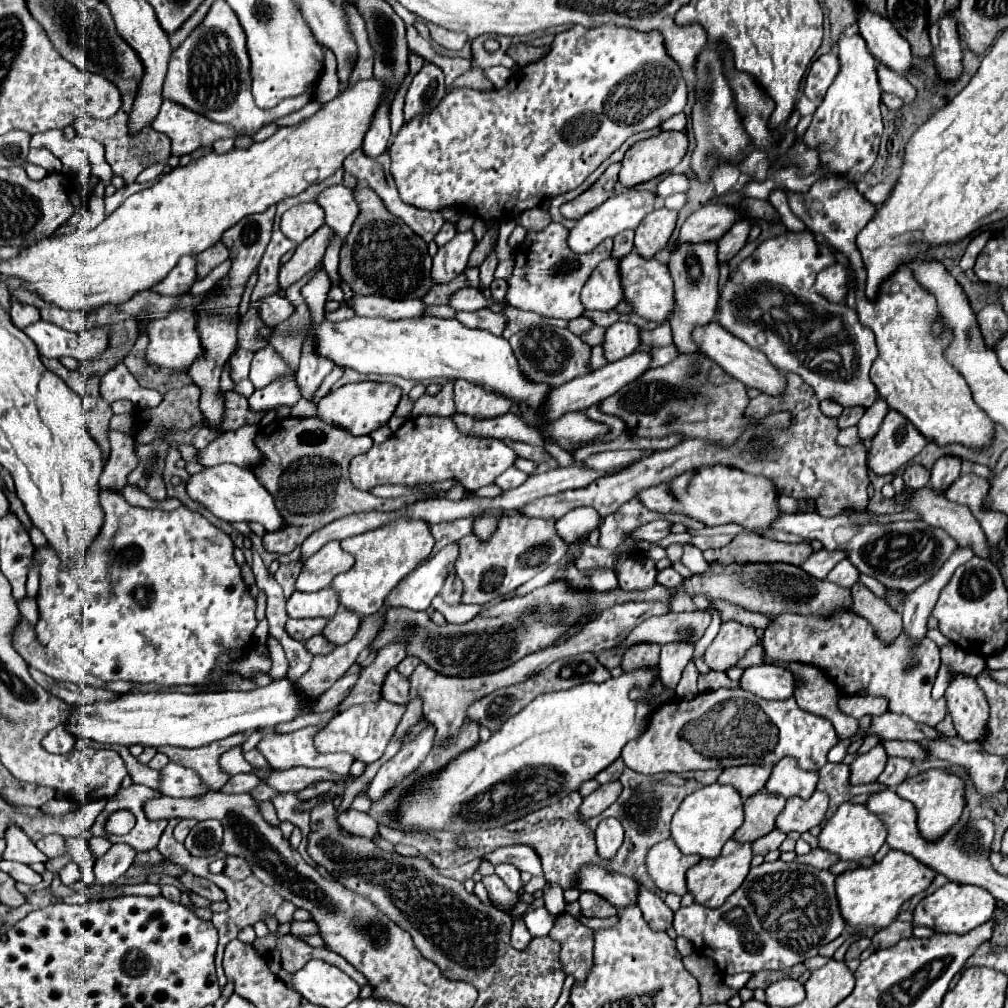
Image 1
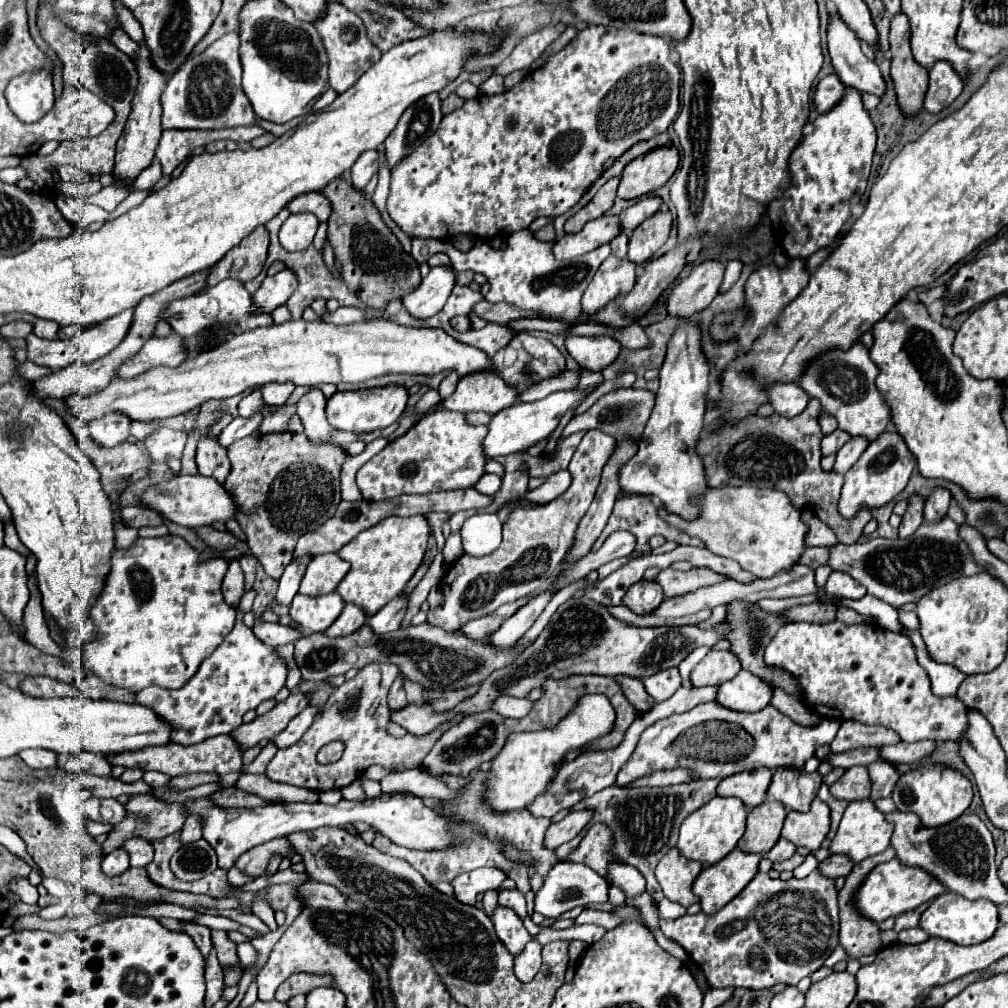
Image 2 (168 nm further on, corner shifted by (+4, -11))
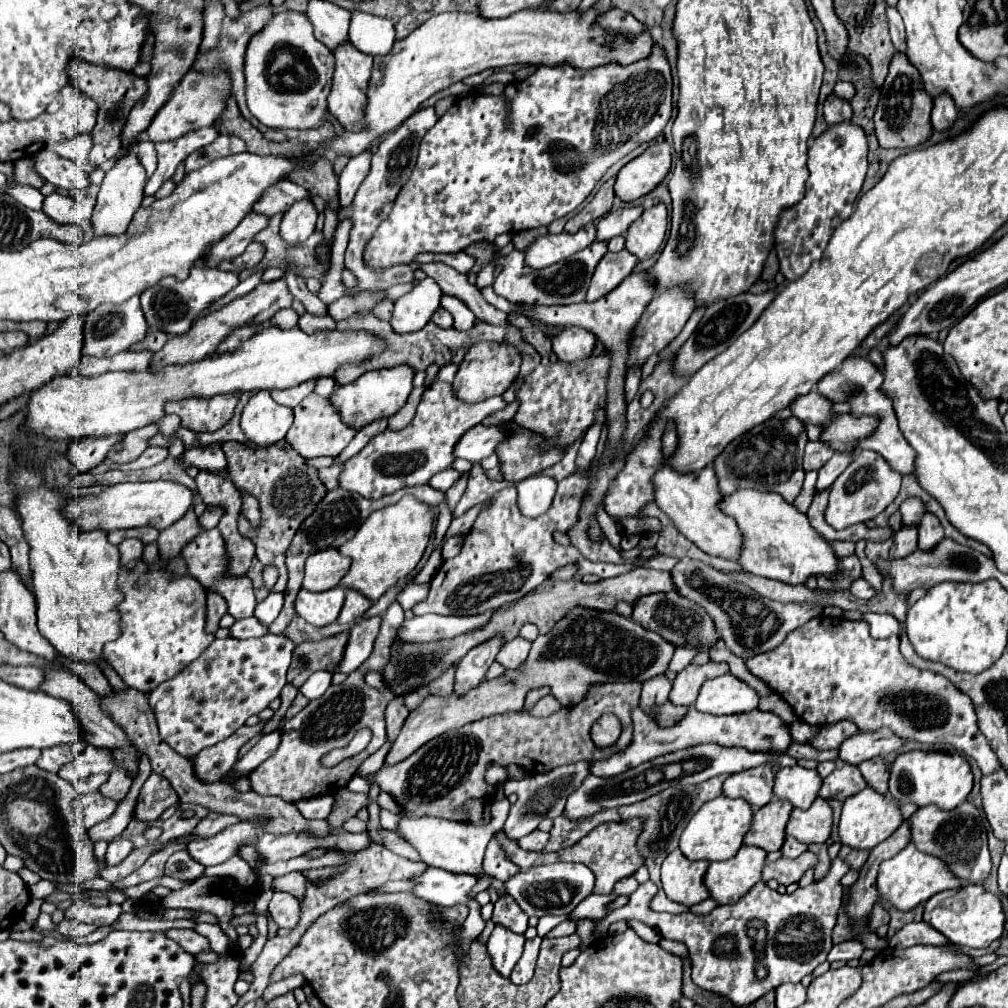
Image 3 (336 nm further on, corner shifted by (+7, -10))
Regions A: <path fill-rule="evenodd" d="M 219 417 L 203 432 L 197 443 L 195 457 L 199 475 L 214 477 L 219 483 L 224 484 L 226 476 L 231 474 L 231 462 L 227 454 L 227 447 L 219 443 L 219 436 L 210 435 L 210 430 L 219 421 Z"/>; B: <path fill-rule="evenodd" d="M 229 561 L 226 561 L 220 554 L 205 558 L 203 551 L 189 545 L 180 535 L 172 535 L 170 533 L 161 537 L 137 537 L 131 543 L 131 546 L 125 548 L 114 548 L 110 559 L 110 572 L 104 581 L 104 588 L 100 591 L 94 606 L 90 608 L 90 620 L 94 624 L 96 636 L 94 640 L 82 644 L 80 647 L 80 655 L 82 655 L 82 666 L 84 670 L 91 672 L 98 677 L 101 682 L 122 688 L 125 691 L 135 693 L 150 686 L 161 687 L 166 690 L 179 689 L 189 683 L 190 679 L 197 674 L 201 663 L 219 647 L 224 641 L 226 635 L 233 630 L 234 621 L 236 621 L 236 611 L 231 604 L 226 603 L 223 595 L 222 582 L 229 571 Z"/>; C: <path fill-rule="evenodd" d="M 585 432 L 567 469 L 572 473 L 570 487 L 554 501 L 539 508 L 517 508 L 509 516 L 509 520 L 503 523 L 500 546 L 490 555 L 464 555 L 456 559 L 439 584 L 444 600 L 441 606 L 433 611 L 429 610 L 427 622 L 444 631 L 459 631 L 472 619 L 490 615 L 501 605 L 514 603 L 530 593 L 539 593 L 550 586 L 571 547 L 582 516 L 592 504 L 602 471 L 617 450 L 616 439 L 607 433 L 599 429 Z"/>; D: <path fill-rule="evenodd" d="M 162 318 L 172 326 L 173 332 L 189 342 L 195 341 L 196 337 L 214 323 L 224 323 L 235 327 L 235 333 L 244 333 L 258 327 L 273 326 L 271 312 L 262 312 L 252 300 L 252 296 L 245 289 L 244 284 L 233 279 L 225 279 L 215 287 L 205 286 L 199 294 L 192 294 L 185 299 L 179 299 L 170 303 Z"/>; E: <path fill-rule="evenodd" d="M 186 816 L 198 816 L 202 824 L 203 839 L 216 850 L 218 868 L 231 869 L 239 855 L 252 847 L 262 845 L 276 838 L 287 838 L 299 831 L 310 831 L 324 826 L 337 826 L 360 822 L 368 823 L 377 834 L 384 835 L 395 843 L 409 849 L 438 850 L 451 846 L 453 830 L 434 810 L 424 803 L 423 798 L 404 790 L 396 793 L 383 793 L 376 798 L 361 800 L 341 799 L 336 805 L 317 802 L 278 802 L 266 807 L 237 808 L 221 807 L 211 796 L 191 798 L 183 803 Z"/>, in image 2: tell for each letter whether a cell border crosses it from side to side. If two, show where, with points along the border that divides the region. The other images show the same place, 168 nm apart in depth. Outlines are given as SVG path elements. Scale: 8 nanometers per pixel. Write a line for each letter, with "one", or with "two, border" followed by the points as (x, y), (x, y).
A: one
B: one
C: one
D: one
E: one

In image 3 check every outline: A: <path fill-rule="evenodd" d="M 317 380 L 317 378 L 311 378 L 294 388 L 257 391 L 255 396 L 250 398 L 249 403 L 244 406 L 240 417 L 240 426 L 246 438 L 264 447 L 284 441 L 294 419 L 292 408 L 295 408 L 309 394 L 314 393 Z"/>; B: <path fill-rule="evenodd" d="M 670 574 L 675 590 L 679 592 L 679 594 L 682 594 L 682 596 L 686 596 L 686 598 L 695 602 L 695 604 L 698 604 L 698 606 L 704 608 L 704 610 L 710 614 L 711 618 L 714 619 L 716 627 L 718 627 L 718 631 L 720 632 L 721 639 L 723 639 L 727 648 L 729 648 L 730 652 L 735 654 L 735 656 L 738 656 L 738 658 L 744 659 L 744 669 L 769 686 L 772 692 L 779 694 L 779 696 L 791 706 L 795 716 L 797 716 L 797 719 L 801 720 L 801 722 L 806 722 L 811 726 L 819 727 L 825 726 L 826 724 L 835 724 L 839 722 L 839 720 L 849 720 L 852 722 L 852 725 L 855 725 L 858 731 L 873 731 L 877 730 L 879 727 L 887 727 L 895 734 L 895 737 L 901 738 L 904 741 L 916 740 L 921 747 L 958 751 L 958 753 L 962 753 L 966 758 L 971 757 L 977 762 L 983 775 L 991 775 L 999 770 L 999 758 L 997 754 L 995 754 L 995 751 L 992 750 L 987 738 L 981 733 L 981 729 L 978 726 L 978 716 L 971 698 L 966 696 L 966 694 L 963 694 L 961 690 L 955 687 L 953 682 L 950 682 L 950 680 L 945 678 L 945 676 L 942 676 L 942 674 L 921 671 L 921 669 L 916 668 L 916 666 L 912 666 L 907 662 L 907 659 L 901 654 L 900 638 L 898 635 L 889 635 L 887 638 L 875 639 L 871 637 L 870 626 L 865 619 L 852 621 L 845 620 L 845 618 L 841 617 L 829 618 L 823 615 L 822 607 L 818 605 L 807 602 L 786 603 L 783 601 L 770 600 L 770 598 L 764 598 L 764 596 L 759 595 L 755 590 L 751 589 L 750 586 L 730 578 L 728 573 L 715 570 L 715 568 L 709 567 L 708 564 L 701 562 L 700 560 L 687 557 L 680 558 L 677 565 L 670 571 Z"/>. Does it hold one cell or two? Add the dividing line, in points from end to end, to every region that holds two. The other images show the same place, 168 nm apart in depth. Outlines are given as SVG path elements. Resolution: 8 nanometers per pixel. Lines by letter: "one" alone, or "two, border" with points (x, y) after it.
A: two, border (270, 391), (270, 396), (275, 401), (291, 408)
B: two, border (822, 615), (816, 615), (795, 627), (773, 648), (744, 659)

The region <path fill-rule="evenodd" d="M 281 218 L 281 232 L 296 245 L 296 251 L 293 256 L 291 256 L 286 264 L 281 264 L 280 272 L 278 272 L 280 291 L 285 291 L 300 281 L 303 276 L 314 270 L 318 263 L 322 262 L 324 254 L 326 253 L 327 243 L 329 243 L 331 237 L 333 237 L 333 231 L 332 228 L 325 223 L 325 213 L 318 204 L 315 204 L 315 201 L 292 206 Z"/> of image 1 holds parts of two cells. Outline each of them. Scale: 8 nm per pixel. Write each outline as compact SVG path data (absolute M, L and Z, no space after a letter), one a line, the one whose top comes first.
M315 201L292 206L281 218L281 232L296 246L313 236L325 223L325 213Z
M324 223L317 232L314 232L313 236L309 236L295 247L296 251L293 256L286 264L280 266L280 272L278 272L280 291L285 291L296 284L303 276L314 270L318 263L322 262L331 237L333 237L332 228Z

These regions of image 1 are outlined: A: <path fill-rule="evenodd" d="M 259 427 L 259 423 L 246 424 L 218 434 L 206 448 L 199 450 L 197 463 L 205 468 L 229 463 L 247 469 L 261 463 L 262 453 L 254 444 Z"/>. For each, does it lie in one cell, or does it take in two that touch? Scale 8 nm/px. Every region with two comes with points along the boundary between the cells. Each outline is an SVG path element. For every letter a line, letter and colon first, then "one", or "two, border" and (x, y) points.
A: one

